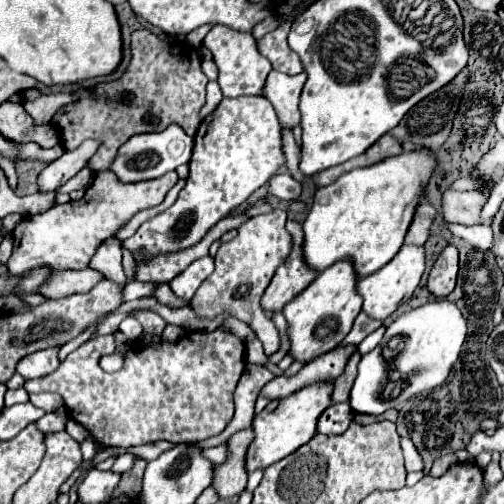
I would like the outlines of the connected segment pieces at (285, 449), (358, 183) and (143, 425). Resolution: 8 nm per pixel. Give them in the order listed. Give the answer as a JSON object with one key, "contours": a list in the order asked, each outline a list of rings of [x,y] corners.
{"contours":[[[[320,381],[306,385],[284,399],[270,401],[270,405],[262,413],[258,413],[252,421],[256,437],[254,443],[248,447],[248,455],[246,455],[248,473],[256,469],[266,469],[272,463],[294,453],[298,447],[306,445],[316,435],[318,417],[332,405],[332,389],[334,389],[332,381]]],[[[416,147],[414,151],[404,151],[394,157],[386,157],[384,161],[364,167],[352,169],[350,173],[340,175],[332,185],[324,185],[316,189],[314,205],[304,221],[304,259],[316,269],[324,271],[332,263],[340,259],[352,259],[358,277],[366,277],[380,267],[384,267],[402,247],[406,231],[412,223],[416,207],[426,199],[426,185],[436,169],[436,153],[426,147]]],[[[216,329],[212,333],[194,331],[186,333],[176,341],[166,341],[160,337],[158,343],[142,345],[132,343],[130,351],[124,355],[124,365],[116,373],[106,373],[100,367],[100,357],[116,351],[114,335],[96,337],[86,341],[76,351],[72,351],[64,363],[60,363],[56,373],[40,377],[38,381],[28,381],[24,389],[28,393],[58,393],[64,399],[70,417],[86,427],[92,439],[100,447],[132,447],[148,445],[156,441],[188,443],[202,441],[218,435],[234,417],[234,389],[246,367],[244,361],[244,341],[230,331]]]]}

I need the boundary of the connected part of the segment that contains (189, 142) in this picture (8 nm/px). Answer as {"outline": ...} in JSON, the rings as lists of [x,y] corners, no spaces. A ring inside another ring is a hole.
{"outline":[[[170,125],[170,129],[166,129],[162,133],[142,133],[142,135],[130,137],[118,149],[118,155],[114,157],[114,161],[110,163],[108,169],[118,177],[118,181],[124,181],[124,183],[158,179],[164,173],[174,171],[178,165],[188,163],[190,155],[192,155],[192,147],[194,147],[194,139],[186,133],[182,133],[182,129],[178,129],[178,125]]]}

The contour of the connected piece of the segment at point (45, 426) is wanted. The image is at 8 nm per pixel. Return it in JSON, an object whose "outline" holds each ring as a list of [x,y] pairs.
{"outline":[[[46,413],[46,415],[38,421],[38,427],[40,427],[44,433],[58,433],[58,431],[64,431],[64,429],[66,429],[66,423],[68,423],[68,417],[66,417],[66,415]]]}

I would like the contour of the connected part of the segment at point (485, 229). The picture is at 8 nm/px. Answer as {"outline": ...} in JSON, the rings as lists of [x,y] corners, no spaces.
{"outline":[[[448,225],[450,233],[456,237],[462,237],[464,241],[470,241],[476,249],[488,251],[494,245],[494,233],[488,225],[476,225],[476,227],[466,227],[466,225]]]}

